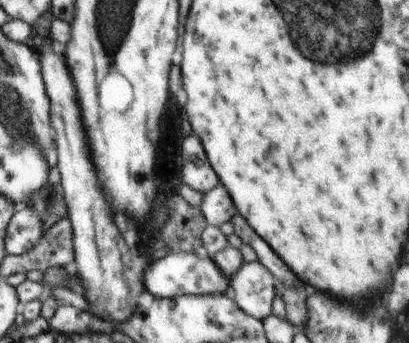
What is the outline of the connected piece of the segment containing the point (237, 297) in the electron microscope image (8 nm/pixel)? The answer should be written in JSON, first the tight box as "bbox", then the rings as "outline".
{"bbox":[229,260,277,320],"outline":[[[258,260],[244,262],[229,279],[229,292],[244,313],[263,320],[272,315],[272,301],[277,294],[275,281]]]}

